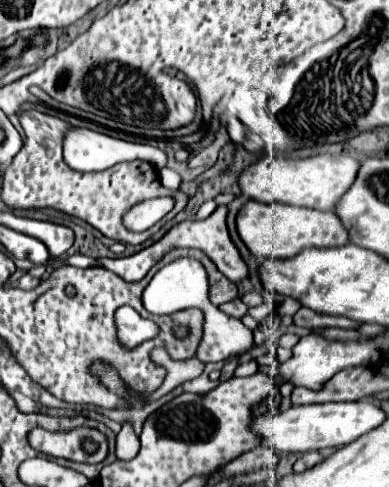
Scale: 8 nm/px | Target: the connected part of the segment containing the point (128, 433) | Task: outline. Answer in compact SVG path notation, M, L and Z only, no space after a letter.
M124 424L120 434L116 436L116 458L118 460L132 460L140 450L140 440L134 434L130 424Z

